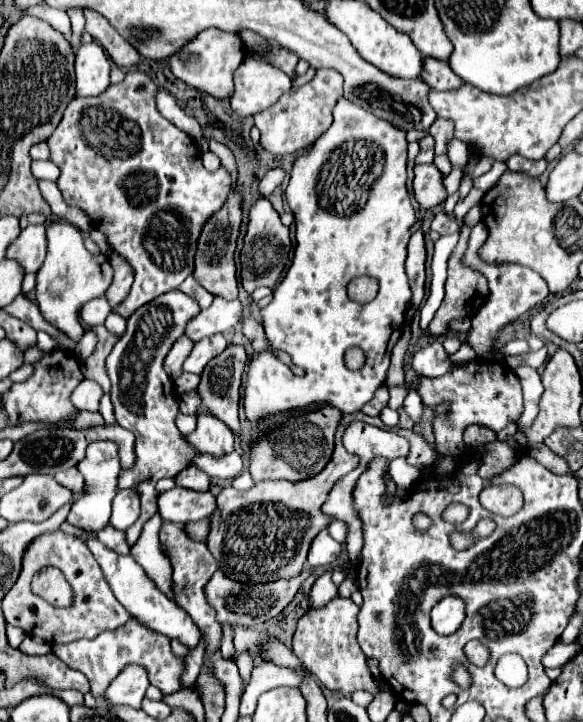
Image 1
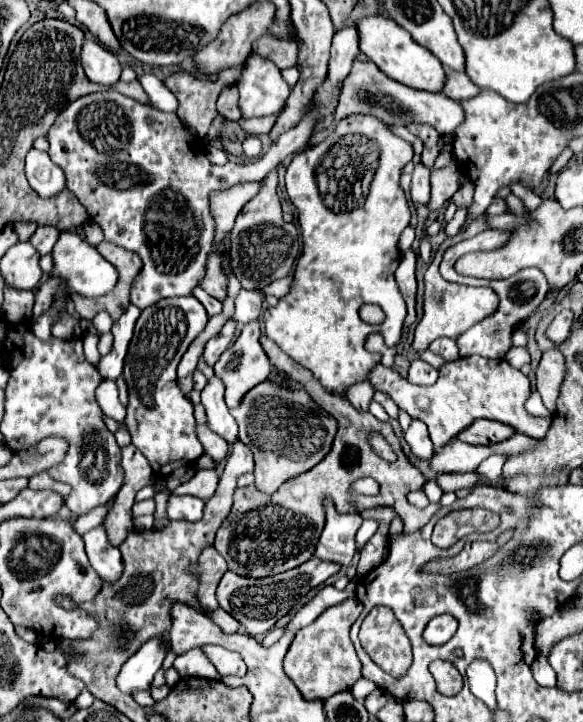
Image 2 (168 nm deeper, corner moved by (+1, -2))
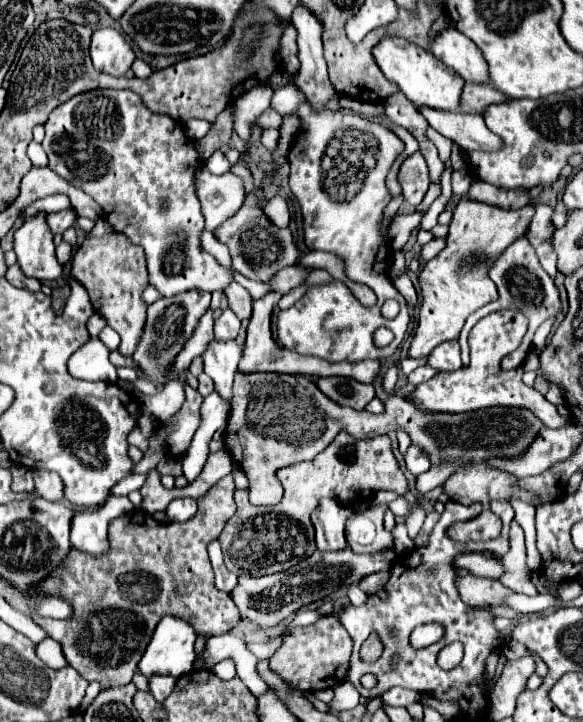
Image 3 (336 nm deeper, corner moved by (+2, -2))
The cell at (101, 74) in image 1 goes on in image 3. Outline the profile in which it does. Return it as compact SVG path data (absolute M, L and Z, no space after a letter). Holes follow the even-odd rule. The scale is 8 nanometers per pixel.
M98 28L92 34L90 58L98 72L124 76L136 60L136 52L118 30Z

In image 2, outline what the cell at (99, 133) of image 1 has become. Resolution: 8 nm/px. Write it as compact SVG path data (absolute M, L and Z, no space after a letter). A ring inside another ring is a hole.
M101 90L71 102L57 116L47 138L51 160L65 172L65 186L85 206L89 218L101 226L105 240L141 256L143 268L133 280L131 304L143 310L161 298L191 294L191 290L203 276L207 252L215 236L215 220L211 216L209 196L215 190L227 190L243 182L261 182L267 172L271 172L287 156L307 146L313 128L315 124L311 124L309 120L301 120L295 128L283 132L271 144L269 152L257 158L257 162L227 162L223 166L213 166L205 156L203 140L189 128L185 128L175 114L159 112L149 104L141 104L115 90Z

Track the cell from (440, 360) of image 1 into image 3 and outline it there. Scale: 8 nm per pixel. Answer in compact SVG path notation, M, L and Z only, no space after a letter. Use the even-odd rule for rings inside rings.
M418 366L414 372L410 372L410 374L408 374L408 384L418 386L418 384L422 384L422 382L430 380L434 374L436 374L436 372L434 372L434 368L428 368L428 366Z

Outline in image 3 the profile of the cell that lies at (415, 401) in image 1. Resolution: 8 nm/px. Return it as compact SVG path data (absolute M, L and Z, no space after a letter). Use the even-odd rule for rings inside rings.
M414 444L410 446L410 452L406 454L406 468L414 476L420 476L430 468L430 462L426 460L426 456L422 456L422 448L414 448Z

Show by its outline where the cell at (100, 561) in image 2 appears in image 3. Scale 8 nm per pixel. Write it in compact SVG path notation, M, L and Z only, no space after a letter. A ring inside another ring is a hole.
M108 496L100 508L74 508L70 542L92 556L102 556L108 548L108 524L112 518L134 510L126 496Z

